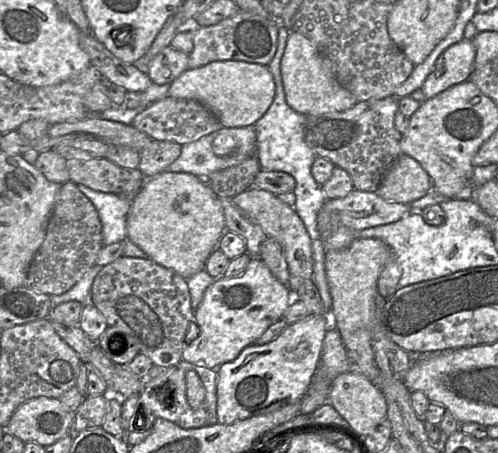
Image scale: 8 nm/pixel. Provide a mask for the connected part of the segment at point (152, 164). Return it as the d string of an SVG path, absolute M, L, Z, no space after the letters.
M152 139L151 143L140 151L138 169L145 177L153 177L166 170L180 155L182 145L171 141Z

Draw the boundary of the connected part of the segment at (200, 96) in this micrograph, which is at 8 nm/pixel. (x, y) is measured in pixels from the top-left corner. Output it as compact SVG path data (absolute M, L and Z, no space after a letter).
M236 60L213 61L183 72L170 84L168 96L200 102L216 116L223 127L253 126L272 104L275 96L275 82L267 65Z

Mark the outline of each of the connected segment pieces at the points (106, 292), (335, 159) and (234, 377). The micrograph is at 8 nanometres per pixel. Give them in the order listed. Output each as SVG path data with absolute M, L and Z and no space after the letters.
M121 256L101 268L96 275L91 289L90 302L105 317L108 326L115 326L129 335L139 352L148 356L154 365L171 367L182 360L186 345L189 324L194 321L194 310L187 281L175 271L157 264L150 258Z
M398 98L369 99L357 102L342 112L307 116L304 140L318 157L324 157L348 172L355 189L375 192L386 172L401 153L402 134L395 128Z
M326 312L326 315L311 314L301 321L288 325L281 332L281 334L271 342L264 345L252 344L250 346L247 346L241 351L241 353L235 360L220 365L217 368L217 423L223 425L230 425L239 420L244 420L253 416L268 414L288 403L295 402L302 398L306 394L310 384L314 380L315 373L317 372L317 370L319 370L323 341L330 327L331 318L329 317L328 312Z

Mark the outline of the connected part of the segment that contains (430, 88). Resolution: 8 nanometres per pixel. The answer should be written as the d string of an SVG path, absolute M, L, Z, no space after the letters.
M463 38L443 51L421 87L424 99L430 99L453 85L469 80L475 67L475 56L472 39Z

